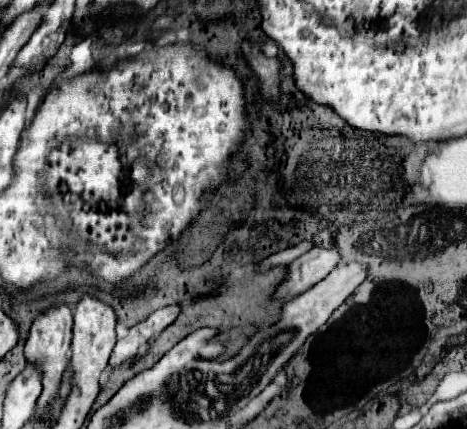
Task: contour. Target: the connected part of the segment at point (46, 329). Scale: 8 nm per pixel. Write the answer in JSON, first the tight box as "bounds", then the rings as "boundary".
{"bounds":[25,305,73,413],"boundary":[[[53,305],[51,309],[39,313],[31,325],[29,331],[29,339],[25,343],[25,357],[29,363],[35,363],[37,367],[43,369],[43,395],[39,397],[37,409],[39,413],[47,407],[47,403],[51,403],[51,399],[55,399],[57,389],[59,389],[59,379],[67,367],[67,355],[65,351],[69,349],[71,343],[71,325],[73,325],[73,315],[71,315],[71,307],[69,305]]]}

